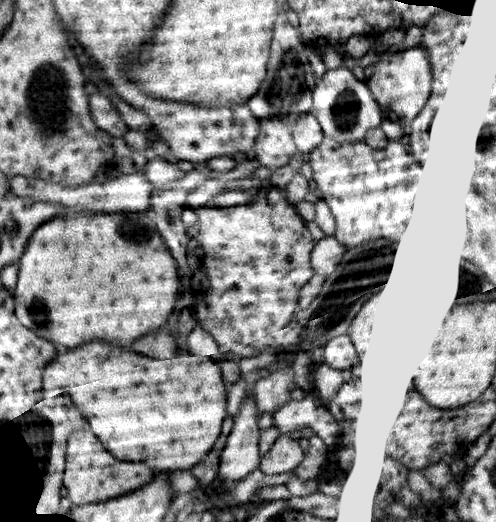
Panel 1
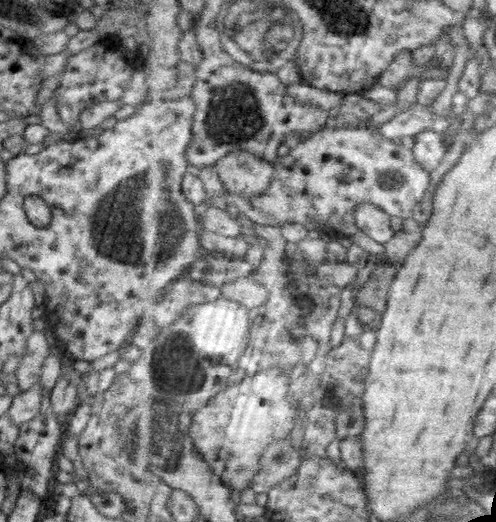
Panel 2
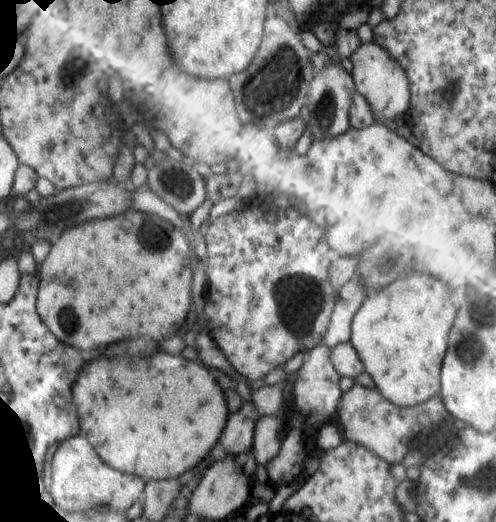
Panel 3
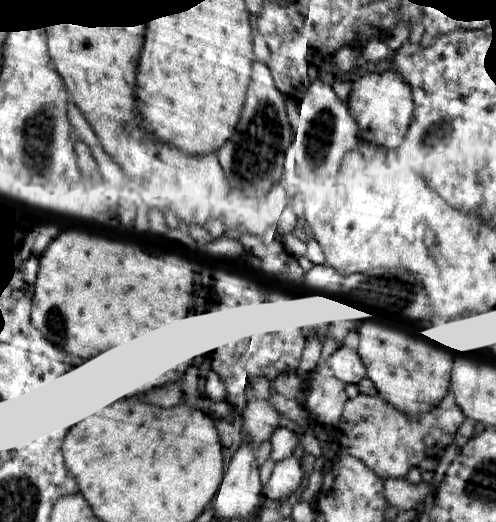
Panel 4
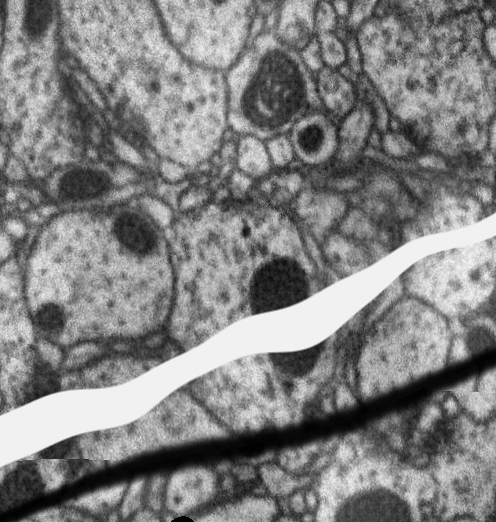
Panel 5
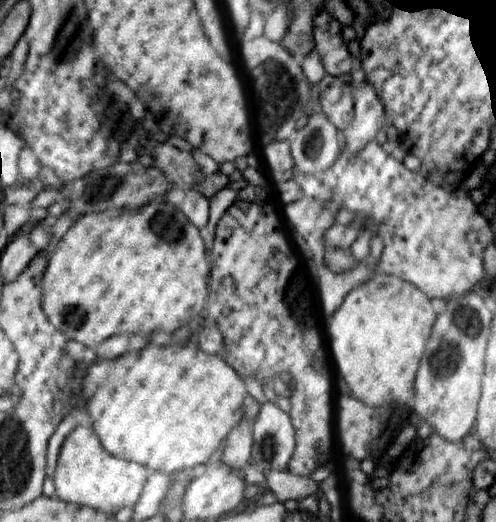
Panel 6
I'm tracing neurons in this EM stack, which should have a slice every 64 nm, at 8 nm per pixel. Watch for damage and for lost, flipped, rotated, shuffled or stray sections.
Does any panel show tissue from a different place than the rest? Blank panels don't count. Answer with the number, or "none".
2

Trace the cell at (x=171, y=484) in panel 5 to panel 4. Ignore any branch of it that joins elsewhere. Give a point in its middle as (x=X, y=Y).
(x=238, y=496)

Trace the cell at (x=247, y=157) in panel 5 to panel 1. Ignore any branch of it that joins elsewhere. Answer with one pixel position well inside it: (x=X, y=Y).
(x=275, y=148)

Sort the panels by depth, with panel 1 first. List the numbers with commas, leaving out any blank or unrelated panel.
1, 4, 3, 6, 5

